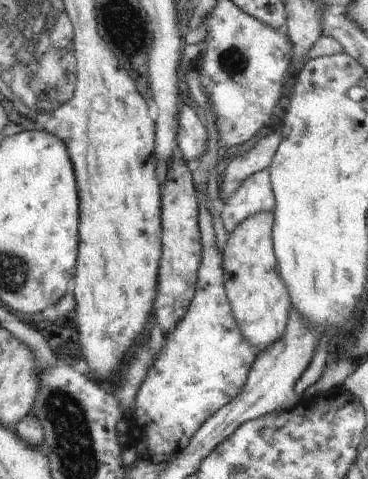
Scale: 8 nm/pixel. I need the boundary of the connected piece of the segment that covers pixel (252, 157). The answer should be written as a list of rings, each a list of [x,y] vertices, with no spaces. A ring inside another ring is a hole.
[[[284,116],[280,118],[280,128],[270,132],[268,136],[260,138],[260,140],[254,145],[252,150],[242,154],[240,158],[234,158],[226,170],[224,170],[224,176],[220,178],[220,188],[222,192],[219,192],[219,204],[222,205],[229,201],[229,198],[233,196],[237,188],[253,174],[260,171],[266,171],[272,164],[274,155],[276,154],[278,145],[282,140]]]

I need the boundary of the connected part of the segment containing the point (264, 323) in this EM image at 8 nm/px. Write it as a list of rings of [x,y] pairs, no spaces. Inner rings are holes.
[[[273,211],[253,214],[229,234],[223,250],[223,283],[241,335],[254,349],[263,351],[286,330],[291,302],[280,278],[275,257],[272,229]]]

